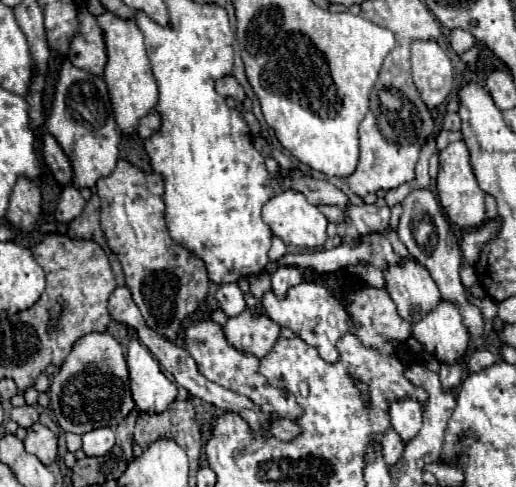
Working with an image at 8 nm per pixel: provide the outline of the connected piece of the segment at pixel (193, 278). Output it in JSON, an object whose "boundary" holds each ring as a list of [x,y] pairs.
{"boundary":[[[120,159],[112,175],[96,183],[102,201],[102,231],[108,247],[120,259],[126,275],[126,285],[132,291],[134,303],[142,311],[146,323],[162,337],[180,343],[182,321],[194,313],[198,303],[208,293],[208,271],[202,259],[198,259],[186,247],[174,243],[164,223],[164,181],[156,173],[146,173],[134,167],[130,161]]]}

